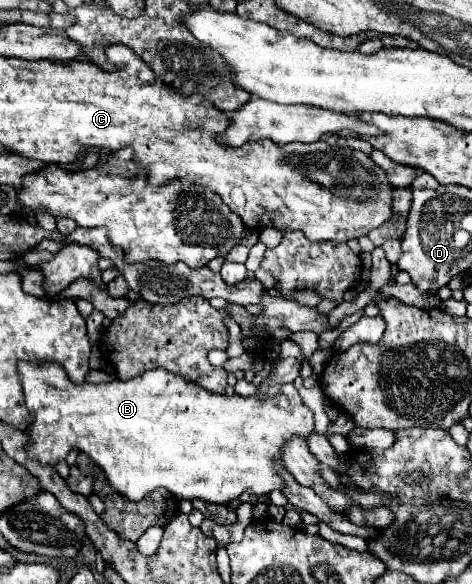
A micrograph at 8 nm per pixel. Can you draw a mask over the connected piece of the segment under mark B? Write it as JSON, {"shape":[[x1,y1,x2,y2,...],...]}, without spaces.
{"shape":[[19,362,19,376,21,376,21,386,23,386,23,396,25,396,25,404,27,408,35,414,35,422,27,428,27,434,31,436,31,442,25,450,27,450,27,456,29,458,35,458,39,460,43,466,55,466,59,460,65,460,67,454,71,452,71,448,75,446,79,452,85,452,107,476,109,484,113,488,117,488,117,492,121,492,125,498,133,500,133,502,139,502,145,498,145,494,149,494,151,490,155,488,165,488,169,490,173,496,177,498,183,498,183,500,193,500,193,498,201,498,201,500,207,500,207,502,213,502,213,504,231,504,233,500,237,500,243,492,251,492,255,496,267,496,271,494,273,490,283,490,285,488,285,482,283,478,279,476,279,470,287,470,283,464,281,464,281,450,285,446,285,442,289,442,293,436,301,436,301,438,309,438,311,434,315,434,315,420,313,420,313,412,301,402,299,394,297,394,297,388,293,384,279,384,279,386,271,386,267,388,265,392,261,394,255,394,255,396,249,396,249,398,243,398,239,394,233,394,233,396,227,396,227,394,213,394,181,376,173,376,173,372,165,372,165,370,151,370,151,372,145,372,143,376,139,378,133,378,133,380,127,380,127,382,121,382,121,380,113,380,113,382,107,382,107,384,89,384,89,382,83,382,83,384,73,384,65,372,63,366,55,364,55,362,45,362,45,364,39,364,39,366,33,366,29,362]]}

